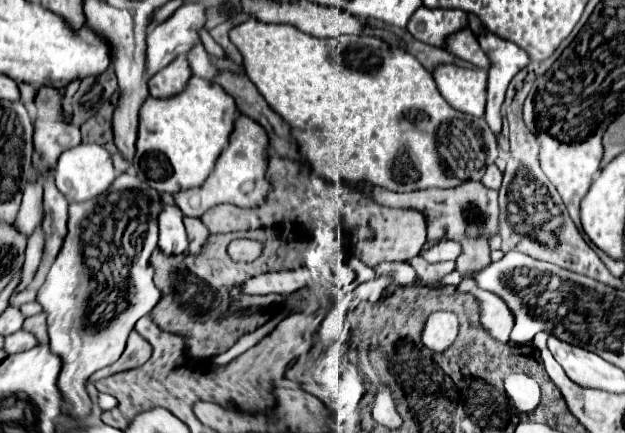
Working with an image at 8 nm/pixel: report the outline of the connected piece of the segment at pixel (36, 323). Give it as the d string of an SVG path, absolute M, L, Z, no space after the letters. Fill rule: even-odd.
M38 314L38 316L32 316L32 318L26 318L24 320L24 330L28 330L30 334L36 336L38 344L48 344L48 332L46 332L46 314Z

